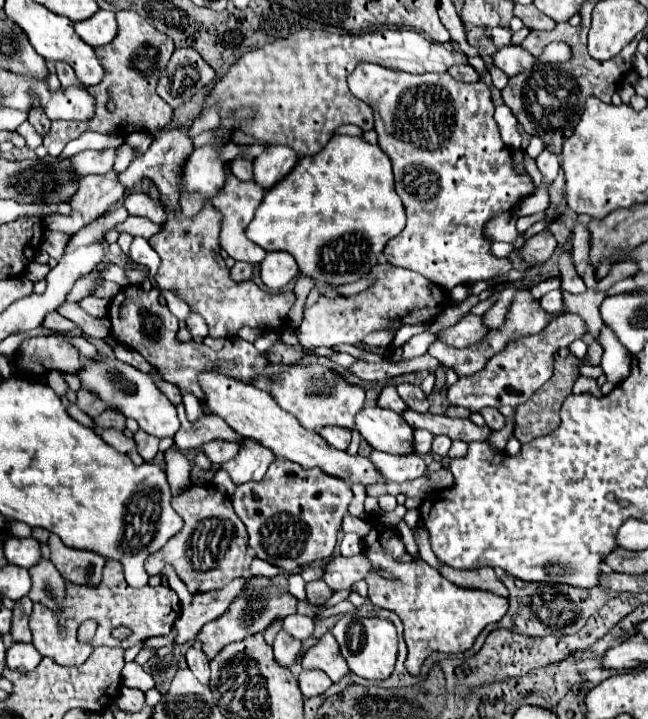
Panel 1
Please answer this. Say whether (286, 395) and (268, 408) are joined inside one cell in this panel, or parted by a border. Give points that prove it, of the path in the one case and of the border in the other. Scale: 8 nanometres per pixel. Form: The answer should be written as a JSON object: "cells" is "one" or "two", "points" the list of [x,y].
{"cells":"two","points":[[270,393],[274,401],[282,409],[294,415],[302,427],[318,431]]}

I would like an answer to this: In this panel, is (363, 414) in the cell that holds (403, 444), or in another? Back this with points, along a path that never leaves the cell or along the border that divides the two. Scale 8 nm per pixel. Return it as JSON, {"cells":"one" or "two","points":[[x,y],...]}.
{"cells":"one","points":[[372,427]]}

